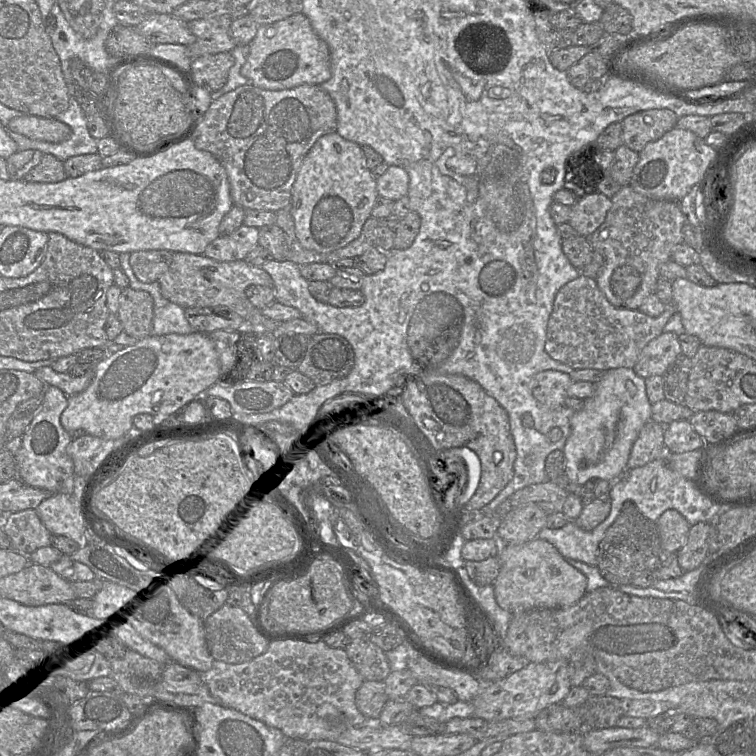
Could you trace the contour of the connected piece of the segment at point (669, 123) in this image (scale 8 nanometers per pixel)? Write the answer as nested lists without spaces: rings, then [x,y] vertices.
[[[666,108],[633,113],[621,121],[622,142],[630,149],[641,152],[647,143],[661,138],[674,128],[677,121],[677,115]]]

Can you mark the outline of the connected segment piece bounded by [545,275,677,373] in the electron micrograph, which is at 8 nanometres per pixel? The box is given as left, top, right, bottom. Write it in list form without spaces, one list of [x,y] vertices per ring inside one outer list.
[[[580,275],[557,293],[548,321],[545,351],[553,360],[572,369],[592,369],[602,373],[617,368],[633,368],[641,350],[664,331],[668,320],[677,313],[675,306],[666,306],[658,317],[650,317],[639,310],[617,309],[612,306],[597,286],[595,279]]]

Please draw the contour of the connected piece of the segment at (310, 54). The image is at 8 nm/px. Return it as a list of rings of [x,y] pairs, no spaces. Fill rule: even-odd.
[[[297,13],[259,26],[249,44],[249,54],[241,74],[255,86],[269,90],[289,89],[301,84],[320,85],[331,77],[330,49],[315,32],[306,15]]]

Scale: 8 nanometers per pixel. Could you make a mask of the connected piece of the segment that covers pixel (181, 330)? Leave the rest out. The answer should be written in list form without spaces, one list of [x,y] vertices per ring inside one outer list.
[[[170,302],[165,307],[155,310],[152,322],[153,335],[186,335],[193,332],[195,329],[187,321],[185,310],[181,306]]]

